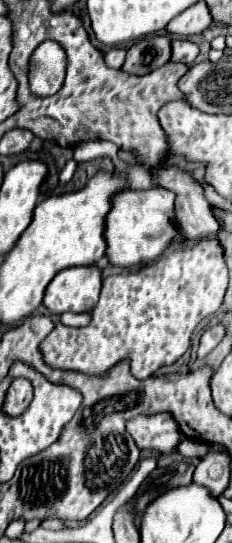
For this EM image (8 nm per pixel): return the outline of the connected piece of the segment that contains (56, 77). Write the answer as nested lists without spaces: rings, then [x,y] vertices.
[[[45,41],[35,49],[35,55],[31,57],[31,71],[29,71],[29,83],[31,91],[39,97],[55,95],[65,77],[65,51],[53,43]]]

